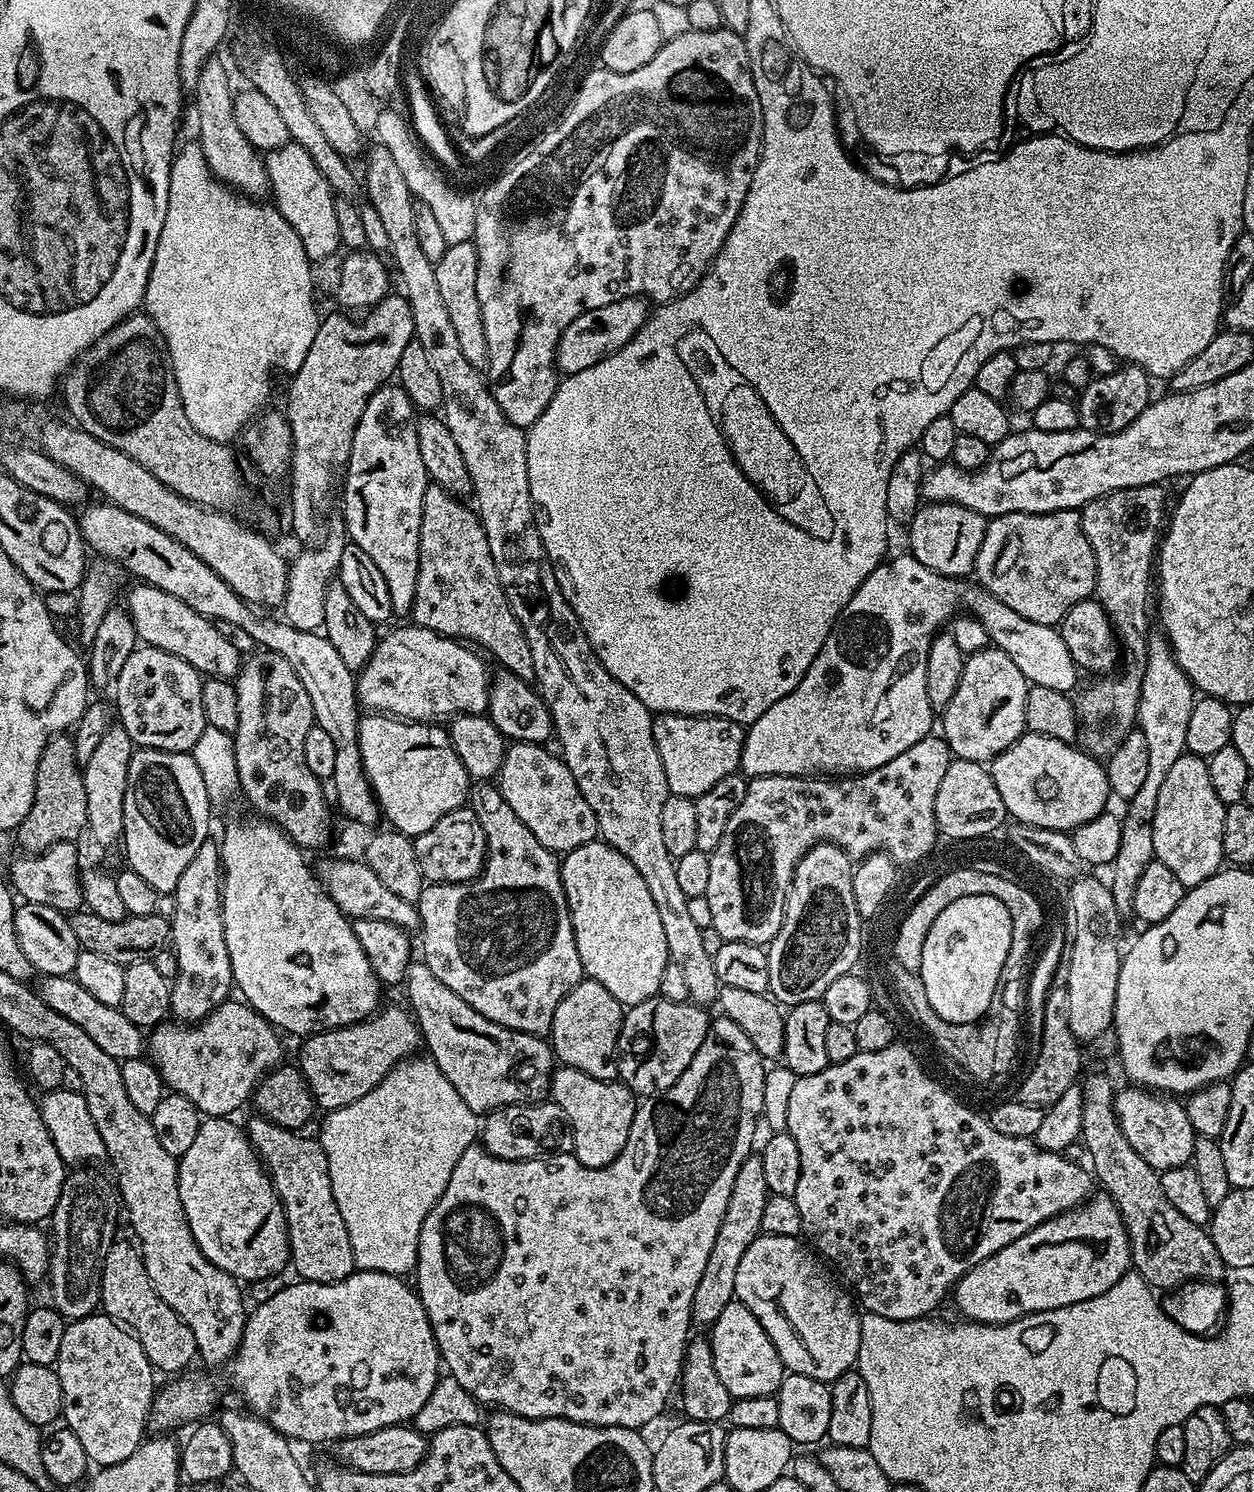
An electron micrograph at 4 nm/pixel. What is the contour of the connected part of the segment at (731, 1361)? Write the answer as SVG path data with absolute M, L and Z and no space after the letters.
M728 1304L710 1325L710 1339L714 1370L718 1370L722 1386L726 1386L726 1390L733 1396L768 1396L779 1389L786 1375L784 1363L780 1361L780 1352L762 1322L745 1304Z

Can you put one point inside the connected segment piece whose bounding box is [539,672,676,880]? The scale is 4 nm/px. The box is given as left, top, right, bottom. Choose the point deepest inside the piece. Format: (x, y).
(609, 748)

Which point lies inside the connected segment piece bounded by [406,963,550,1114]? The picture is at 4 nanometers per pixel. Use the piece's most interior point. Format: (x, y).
(479, 1057)

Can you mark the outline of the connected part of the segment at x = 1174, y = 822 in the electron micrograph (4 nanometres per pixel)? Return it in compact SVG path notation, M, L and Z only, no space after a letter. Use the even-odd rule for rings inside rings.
M1195 754L1180 756L1166 774L1158 790L1153 816L1153 850L1155 859L1182 882L1185 889L1198 886L1221 871L1225 863L1222 850L1222 824L1225 804L1214 794L1207 759Z

